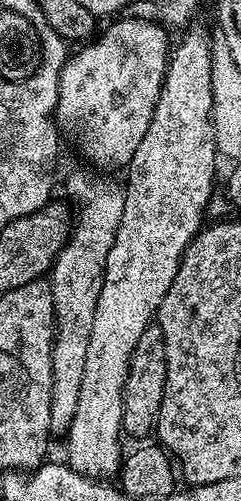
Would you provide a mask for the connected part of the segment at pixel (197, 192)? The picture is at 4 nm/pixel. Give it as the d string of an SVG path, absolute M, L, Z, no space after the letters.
M191 25L182 35L182 39L177 39L176 45L171 49L170 62L166 66L166 79L162 85L160 96L156 100L156 108L152 112L152 124L148 124L148 132L144 132L144 140L132 152L132 160L129 166L125 167L124 174L124 216L120 216L120 228L116 232L116 240L112 244L112 252L108 252L108 260L104 264L104 284L100 288L100 300L96 300L96 316L92 316L92 336L88 336L88 353L84 360L84 380L80 383L80 401L76 404L76 416L72 416L69 434L65 435L66 454L70 469L80 472L84 476L97 480L110 480L119 473L122 468L124 449L122 450L121 438L124 438L122 429L122 405L124 404L124 380L128 380L128 364L132 360L132 348L136 348L140 336L144 333L144 328L148 328L157 319L158 309L168 292L172 288L172 280L176 280L176 272L180 268L182 253L190 246L191 240L198 235L198 231L203 229L202 213L207 213L210 199L215 193L214 190L214 161L219 161L220 155L214 146L213 138L213 114L212 114L212 39L210 34L202 26Z

